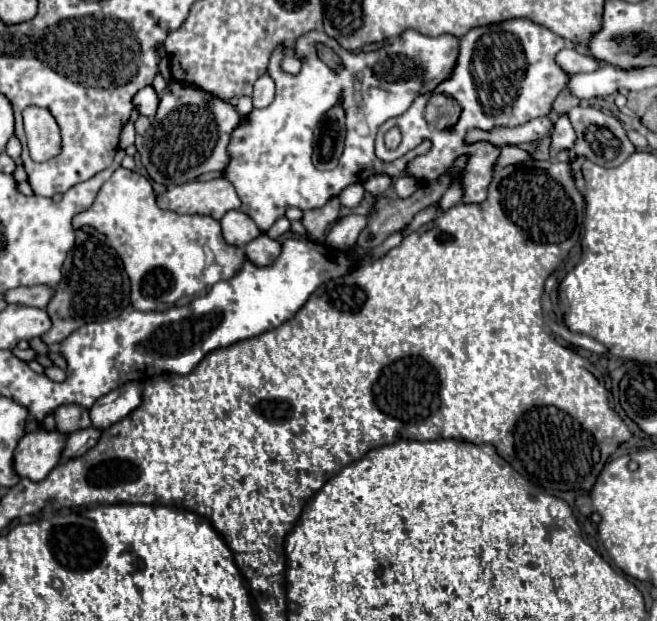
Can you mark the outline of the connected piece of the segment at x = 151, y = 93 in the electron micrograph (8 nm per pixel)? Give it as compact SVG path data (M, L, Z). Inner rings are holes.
M147 85L145 89L141 89L141 91L135 95L133 103L135 103L135 107L137 107L137 111L139 111L141 115L145 115L145 117L153 119L153 117L155 117L155 113L157 113L159 97L157 97L155 89L153 89L151 85Z

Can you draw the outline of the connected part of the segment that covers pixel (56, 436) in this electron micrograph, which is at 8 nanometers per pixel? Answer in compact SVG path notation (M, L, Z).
M37 427L29 433L25 433L15 449L15 471L21 475L21 477L27 477L31 481L41 481L47 477L47 473L59 463L61 459L61 453L65 449L65 441L67 441L67 435L65 433L57 433L57 429L53 431L47 431L43 427Z

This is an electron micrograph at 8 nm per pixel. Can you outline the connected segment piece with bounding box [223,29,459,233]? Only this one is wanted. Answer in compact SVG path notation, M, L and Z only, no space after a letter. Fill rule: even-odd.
M413 29L403 31L393 41L387 41L377 51L351 53L343 49L335 39L323 35L323 31L311 31L301 35L295 45L295 57L303 59L301 73L289 75L279 69L279 57L283 53L277 47L271 53L267 73L277 85L275 101L263 109L251 109L247 117L233 129L229 141L229 163L223 169L223 177L237 189L241 199L241 211L249 215L261 233L265 233L279 217L285 215L285 207L297 207L301 211L323 207L331 197L337 197L347 185L363 183L371 175L385 173L389 177L399 177L407 163L429 151L431 143L421 143L403 157L385 163L375 155L373 143L377 129L391 117L403 115L423 93L431 93L441 81L447 81L457 65L459 39L453 35L427 37ZM315 33L319 43L331 47L339 59L341 67L331 71L315 53ZM377 75L389 75L379 79ZM393 75L423 75L423 79L399 79ZM335 103L341 103L347 113L347 137L345 153L339 159L339 165L332 171L317 169L312 162L314 130L321 119Z

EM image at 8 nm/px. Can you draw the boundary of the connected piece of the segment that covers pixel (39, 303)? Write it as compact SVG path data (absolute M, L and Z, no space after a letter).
M35 285L35 287L17 287L5 293L7 303L19 305L33 305L33 307L47 307L53 297L53 289L49 285Z

